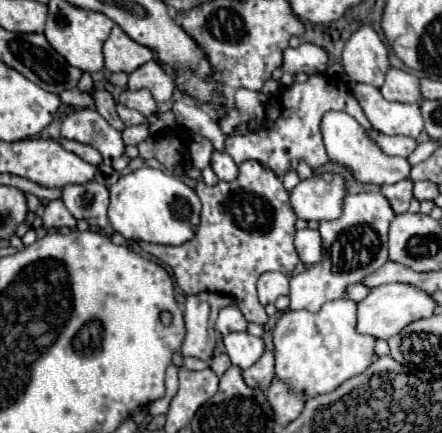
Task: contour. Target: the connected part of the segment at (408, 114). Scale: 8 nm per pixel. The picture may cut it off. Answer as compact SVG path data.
M356 84L352 94L360 102L374 130L386 136L410 136L410 138L418 138L418 134L422 132L424 120L420 116L418 104L388 102L380 94L380 90L370 84Z

